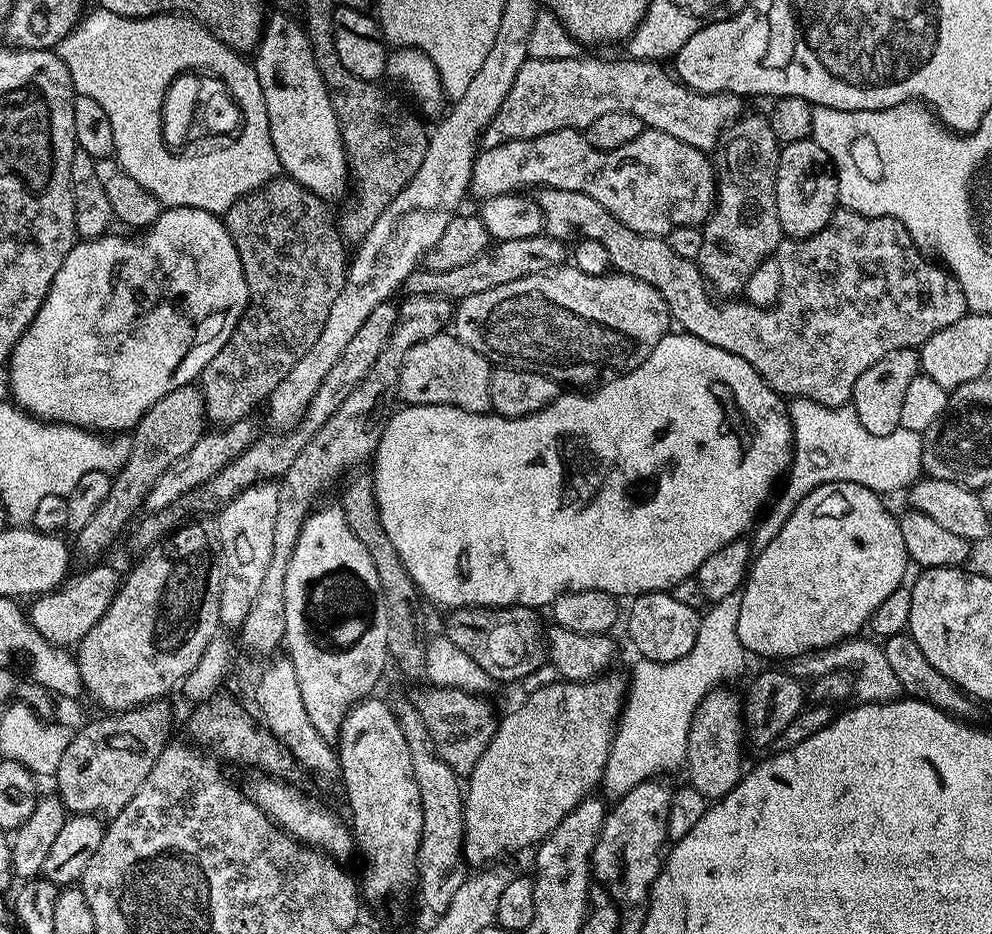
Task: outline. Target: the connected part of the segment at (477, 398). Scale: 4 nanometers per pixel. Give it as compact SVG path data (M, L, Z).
M441 334L418 342L402 362L398 396L410 404L445 404L467 412L488 412L492 399L488 384L493 365L478 350L470 350L455 334Z

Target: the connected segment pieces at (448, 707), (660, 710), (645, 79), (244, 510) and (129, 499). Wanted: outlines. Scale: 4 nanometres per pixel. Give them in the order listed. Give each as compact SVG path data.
M424 686L414 696L414 703L420 711L422 722L426 722L426 730L437 754L458 774L467 774L474 770L478 758L482 758L482 750L486 750L496 733L498 716L492 713L491 706L484 699L483 695L474 692L435 686Z
M740 592L715 601L709 607L712 609L701 615L694 650L690 650L686 658L678 658L678 662L669 664L637 659L630 675L624 711L616 721L612 749L604 767L602 789L605 797L624 796L634 790L634 786L659 777L659 772L672 772L685 763L690 726L702 698L725 682L732 682L728 680L734 679L744 668L746 653L738 638L738 610L741 606Z
M586 56L525 60L522 70L518 70L518 78L514 78L514 86L510 86L510 94L506 94L506 100L488 123L482 137L483 147L493 148L504 140L538 138L563 128L583 130L590 122L602 118L602 114L622 110L622 114L634 114L634 118L644 123L645 129L674 134L674 138L711 153L725 128L742 115L741 97L731 92L709 96L705 92L695 92L680 83L671 71L664 72L663 63L631 58L595 60Z
M261 482L242 490L215 517L214 535L218 541L220 566L220 623L239 629L250 610L250 602L262 587L262 577L270 566L274 547L274 522L278 511L279 483Z
M195 383L186 386L178 386L178 390L170 390L166 398L154 402L154 406L143 409L140 421L136 424L136 433L131 433L130 443L132 457L120 467L120 471L112 476L110 494L106 494L106 502L98 506L94 518L82 526L80 532L74 536L74 556L84 562L96 562L100 556L116 540L116 534L127 524L128 519L140 510L144 503L144 497L154 486L154 482L182 454L194 446L200 437L205 435L206 417L204 415L204 393Z

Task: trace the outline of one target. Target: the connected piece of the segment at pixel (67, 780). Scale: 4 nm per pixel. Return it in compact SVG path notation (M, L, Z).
M164 698L150 700L138 708L117 711L115 714L104 714L101 720L92 720L85 728L76 728L72 733L70 746L62 750L62 762L58 762L54 773L56 780L55 791L64 803L69 813L81 816L99 814L104 818L111 818L121 812L138 794L138 786L146 782L146 774L154 770L154 762L162 754L162 750L169 743L168 735L172 732L172 708Z

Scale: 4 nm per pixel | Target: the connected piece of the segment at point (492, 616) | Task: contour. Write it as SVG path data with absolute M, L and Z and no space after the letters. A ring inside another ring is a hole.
M534 608L456 610L449 615L452 617L448 620L446 635L450 642L454 642L454 646L458 646L462 654L470 654L470 658L474 658L474 662L478 662L478 666L486 670L486 674L493 682L500 680L523 682L530 674L534 674L534 670L538 670L538 666L545 664L548 655L546 628L545 625L540 625L540 615L541 613Z

